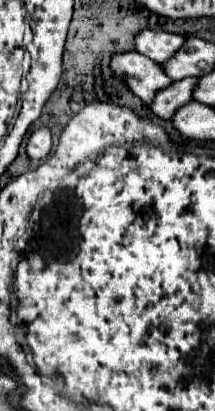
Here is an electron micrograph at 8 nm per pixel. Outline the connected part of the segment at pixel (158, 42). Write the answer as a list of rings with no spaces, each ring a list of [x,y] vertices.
[[[140,30],[134,38],[134,46],[136,52],[148,56],[150,60],[162,64],[166,62],[170,56],[174,56],[174,52],[180,50],[180,46],[184,44],[184,38],[172,32],[164,32],[164,30]]]

